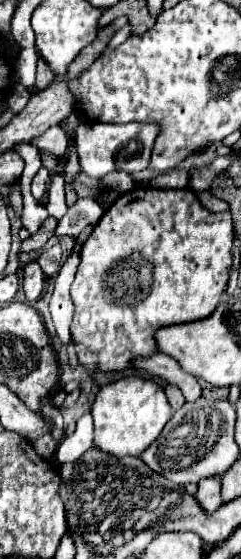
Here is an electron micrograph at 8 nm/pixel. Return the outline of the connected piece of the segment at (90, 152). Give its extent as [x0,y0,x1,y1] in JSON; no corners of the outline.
[74,123,158,179]

